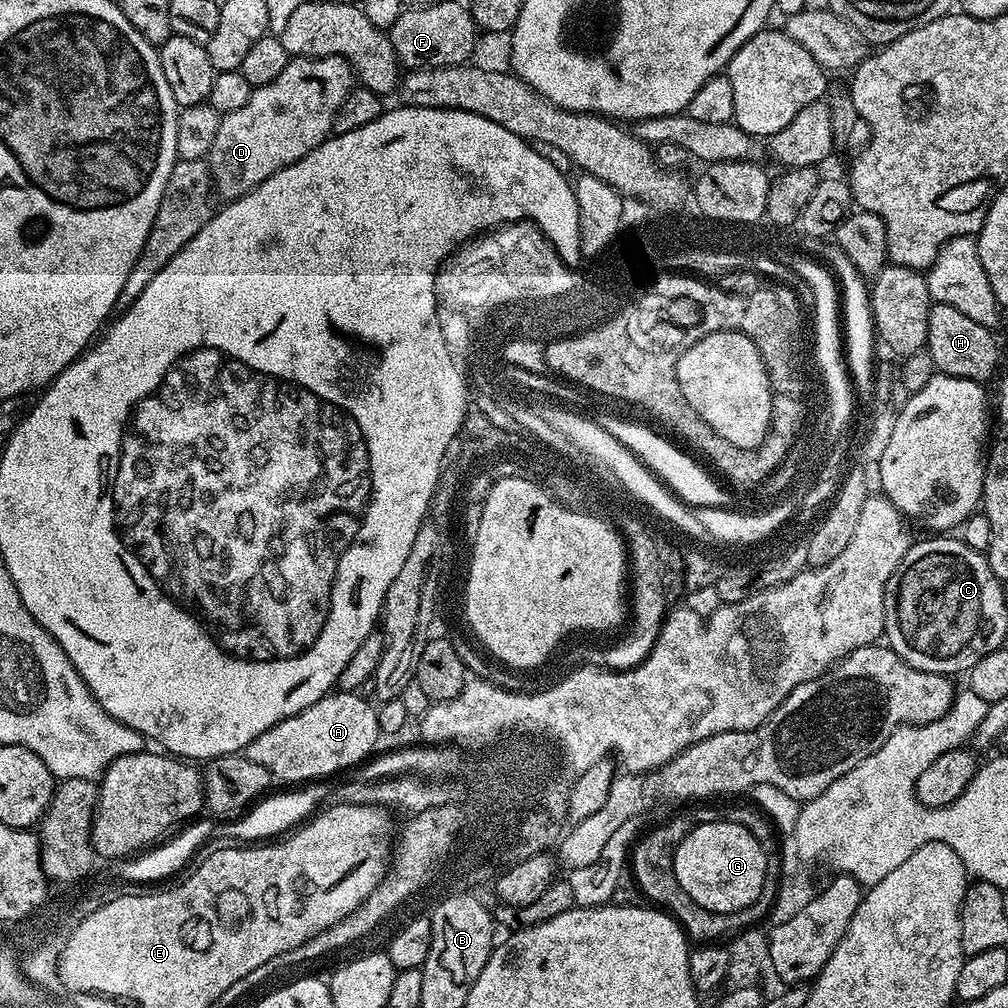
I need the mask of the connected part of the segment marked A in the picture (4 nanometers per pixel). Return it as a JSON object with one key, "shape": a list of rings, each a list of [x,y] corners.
{"shape":[[[333,691],[314,702],[314,706],[264,731],[247,745],[244,754],[251,761],[266,766],[277,781],[316,782],[343,768],[355,769],[377,751],[376,739],[382,736],[377,709],[370,705],[356,692]]]}

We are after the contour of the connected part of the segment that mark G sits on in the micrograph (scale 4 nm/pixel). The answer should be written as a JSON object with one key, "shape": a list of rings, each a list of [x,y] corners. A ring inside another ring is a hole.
{"shape":[[[721,819],[696,825],[672,853],[672,873],[678,878],[680,888],[686,890],[698,906],[711,912],[737,912],[754,903],[762,892],[767,864],[768,854],[764,845],[754,838],[754,834],[750,834],[750,830],[746,830],[746,826]]]}

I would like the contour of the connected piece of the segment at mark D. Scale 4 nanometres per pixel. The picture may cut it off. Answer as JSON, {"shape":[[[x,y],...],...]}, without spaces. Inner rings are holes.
{"shape":[[[340,56],[289,59],[286,70],[274,82],[253,88],[250,102],[242,110],[221,115],[218,134],[206,157],[215,195],[224,202],[237,200],[278,170],[306,158],[310,150],[333,135],[334,114],[353,87],[353,70]]]}

